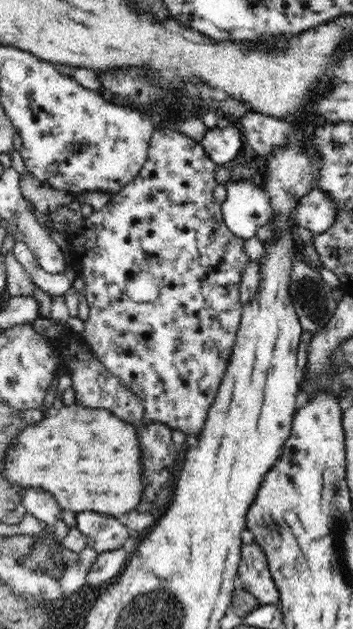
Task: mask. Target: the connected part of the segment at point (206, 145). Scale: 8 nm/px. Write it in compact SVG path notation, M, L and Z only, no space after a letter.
M230 124L227 127L208 129L204 138L199 142L213 162L227 165L243 148L242 130Z

